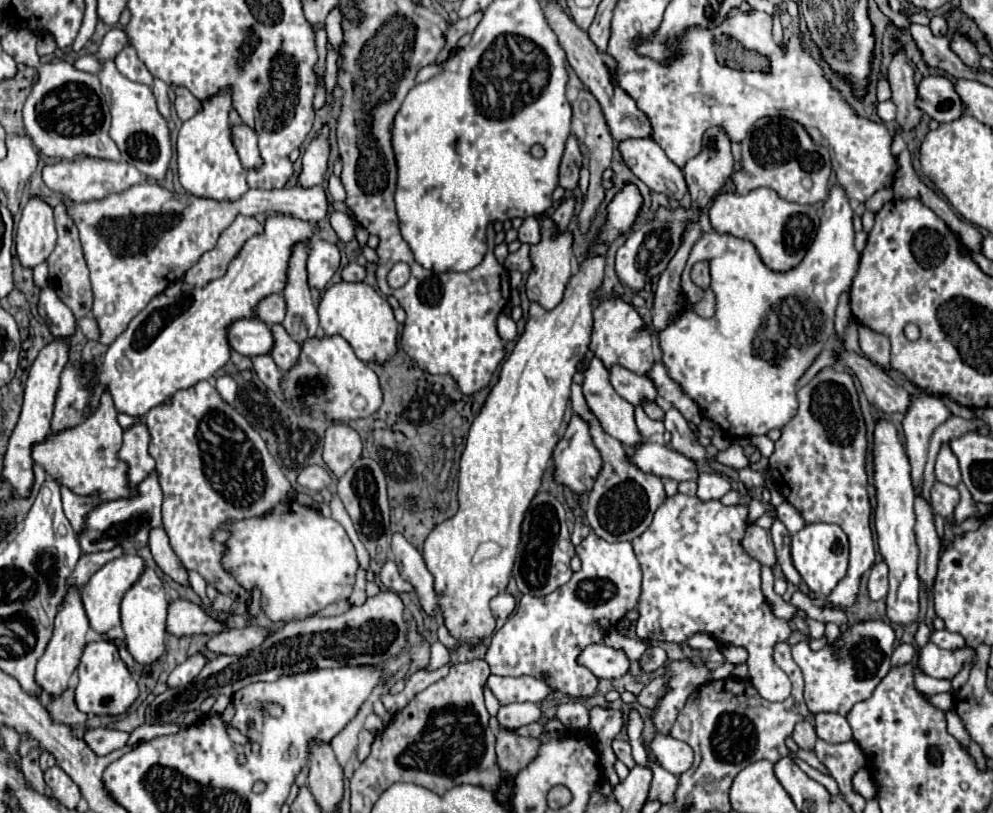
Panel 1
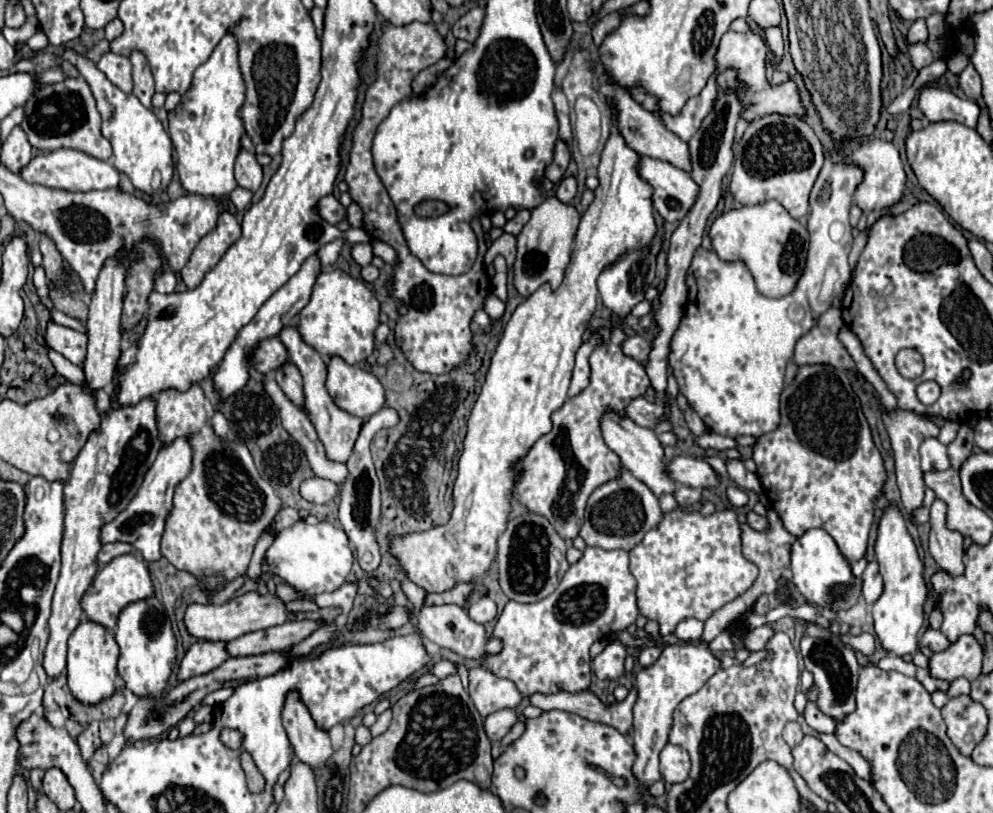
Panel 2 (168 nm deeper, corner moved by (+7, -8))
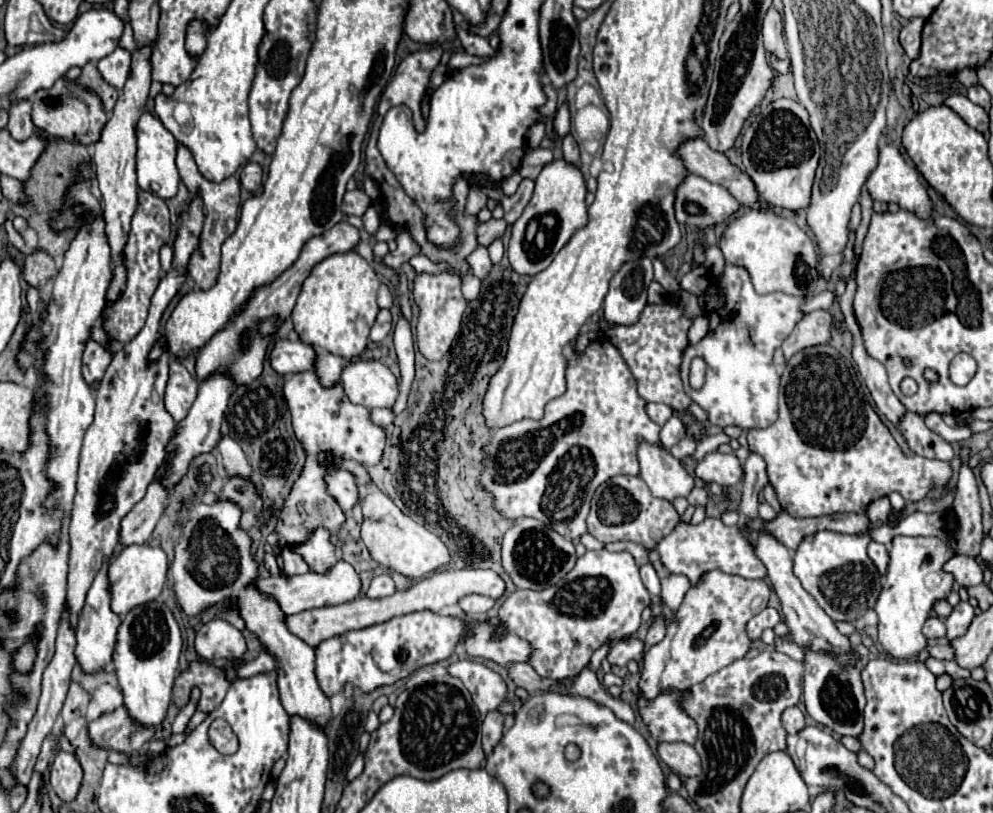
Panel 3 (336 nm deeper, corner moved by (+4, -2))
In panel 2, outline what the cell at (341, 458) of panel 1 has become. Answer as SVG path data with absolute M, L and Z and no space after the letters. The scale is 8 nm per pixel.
M284 327L278 337L280 337L280 341L284 343L290 361L292 361L292 363L300 369L300 373L302 373L302 379L304 379L304 411L306 411L308 419L312 421L312 425L314 425L314 429L316 429L316 433L318 433L318 439L322 441L322 445L324 445L324 449L326 449L326 459L336 461L336 463L346 463L348 457L352 455L354 441L356 441L356 437L358 437L358 433L360 433L362 419L352 417L350 413L344 413L342 409L336 409L334 401L328 397L328 391L324 389L326 363L324 363L322 355L302 339L298 327Z

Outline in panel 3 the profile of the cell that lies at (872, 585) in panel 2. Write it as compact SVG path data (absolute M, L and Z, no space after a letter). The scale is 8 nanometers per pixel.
M871 541L869 547L867 547L867 551L869 551L869 557L873 559L873 563L879 567L879 573L885 575L885 571L887 571L887 563L889 563L889 551L887 551L887 547L881 545L881 543Z

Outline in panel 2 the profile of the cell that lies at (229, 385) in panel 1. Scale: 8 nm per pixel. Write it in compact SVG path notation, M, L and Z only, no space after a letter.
M220 409L214 411L214 415L212 415L212 425L214 425L214 429L216 429L216 435L226 437L226 433L228 433L228 421L226 421L226 417L224 417L224 413L222 413Z

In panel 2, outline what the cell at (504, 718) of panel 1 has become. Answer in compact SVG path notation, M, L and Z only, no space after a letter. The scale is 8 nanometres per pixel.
M500 709L492 715L488 715L486 723L484 723L488 739L490 741L500 741L512 729L512 725L516 721L518 721L518 715L516 715L514 709Z

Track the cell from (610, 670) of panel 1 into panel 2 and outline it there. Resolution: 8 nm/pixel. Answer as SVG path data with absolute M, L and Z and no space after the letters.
M620 641L610 643L600 655L592 659L592 671L598 679L618 679L624 675L626 645Z

